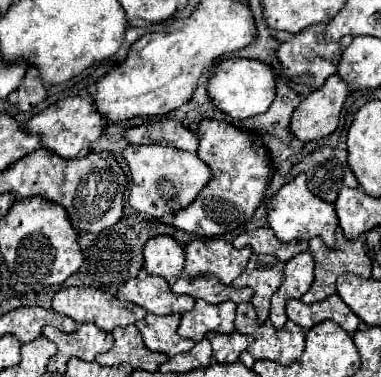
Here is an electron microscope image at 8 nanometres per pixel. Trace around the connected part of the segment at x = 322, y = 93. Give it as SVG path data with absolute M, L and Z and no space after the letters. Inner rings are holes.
M336 73L330 75L318 91L304 97L294 109L290 121L290 131L294 133L294 137L302 143L308 143L334 133L346 97L348 85L344 83L344 79L340 79L340 75Z

